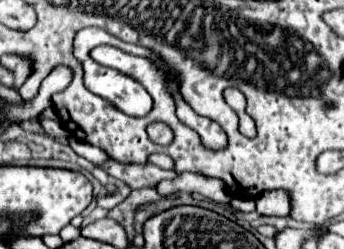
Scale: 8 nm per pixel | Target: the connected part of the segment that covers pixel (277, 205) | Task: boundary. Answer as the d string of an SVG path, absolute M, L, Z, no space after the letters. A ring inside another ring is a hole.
M283 189L261 193L261 197L257 197L255 203L257 203L257 211L261 215L287 217L291 213L291 195Z

